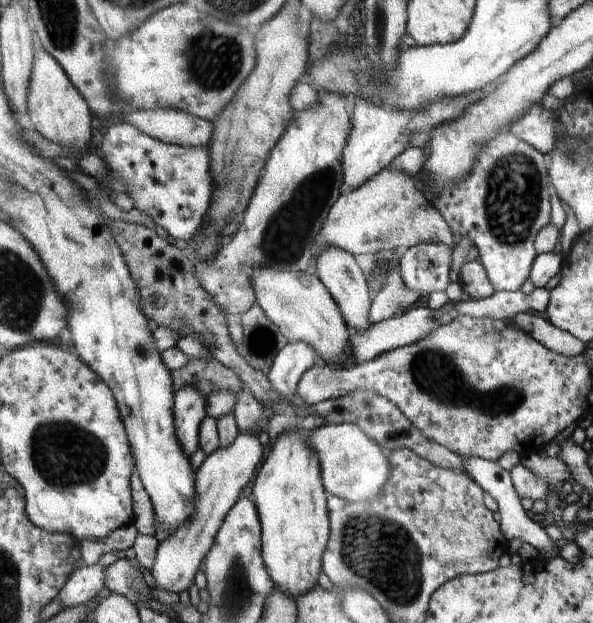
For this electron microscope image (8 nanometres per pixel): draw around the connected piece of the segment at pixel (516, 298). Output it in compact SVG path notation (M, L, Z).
M545 289L534 290L532 294L524 294L521 290L498 291L483 299L455 303L454 310L462 316L506 320L514 319L520 312L544 312L549 300L550 291Z

